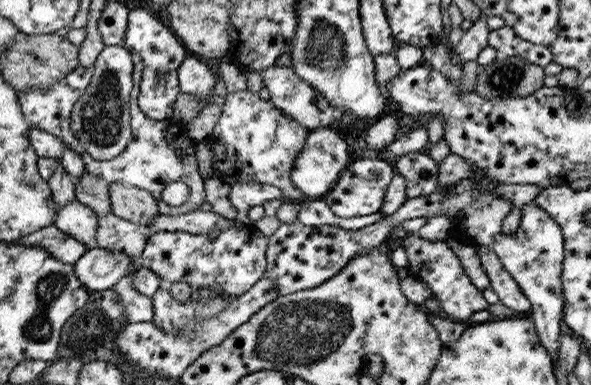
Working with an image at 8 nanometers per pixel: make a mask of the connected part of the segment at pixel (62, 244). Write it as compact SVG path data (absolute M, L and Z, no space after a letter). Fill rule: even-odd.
M55 224L20 239L26 246L41 246L66 264L76 264L91 248L81 240L66 234Z

